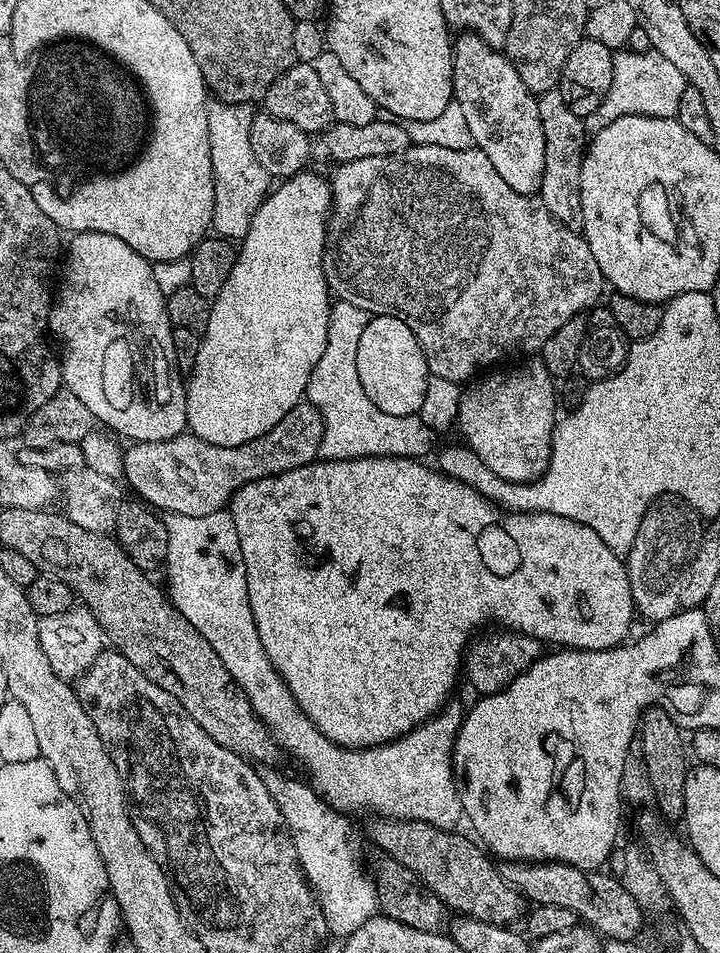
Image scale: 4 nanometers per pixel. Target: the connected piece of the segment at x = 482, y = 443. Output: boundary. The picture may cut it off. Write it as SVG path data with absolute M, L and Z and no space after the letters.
M528 358L517 364L520 364L517 368L501 367L489 371L475 382L469 383L460 394L457 421L458 429L464 435L463 443L472 448L480 461L494 470L494 474L498 474L498 478L515 484L531 484L543 476L550 462L552 431L556 428L558 419L558 388L554 377L539 358Z

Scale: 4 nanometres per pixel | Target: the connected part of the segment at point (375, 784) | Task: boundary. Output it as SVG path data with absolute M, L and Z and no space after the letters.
M221 510L214 514L206 514L202 518L190 518L190 514L174 514L167 513L163 517L166 526L166 558L164 559L163 571L168 572L168 588L166 584L166 595L171 600L172 605L177 608L186 618L186 622L190 622L190 626L194 626L194 630L198 630L198 634L202 634L202 638L206 638L206 642L210 642L210 646L218 654L218 658L222 658L222 662L226 666L226 670L230 674L230 678L234 678L234 682L246 694L246 698L250 702L250 706L256 711L258 719L270 730L272 737L276 739L277 744L285 753L288 752L308 771L307 779L316 790L317 796L326 801L328 805L345 814L353 814L352 812L376 812L377 817L387 818L390 820L417 820L418 822L426 822L435 828L443 828L452 830L457 827L456 823L462 820L462 809L460 807L460 795L456 789L456 777L452 775L452 747L456 741L456 735L460 729L460 721L463 720L465 709L460 704L459 699L449 699L448 703L440 709L436 715L419 726L413 731L406 733L405 736L399 736L397 740L391 740L385 744L379 744L373 748L343 748L334 742L330 742L330 738L326 738L326 734L322 734L314 726L314 722L310 722L310 718L306 718L306 714L298 706L296 699L286 686L286 682L278 674L278 670L274 670L274 666L270 662L270 658L266 658L266 650L262 650L262 642L258 638L258 626L254 626L254 614L250 610L250 598L246 590L246 566L242 558L242 546L238 542L238 530L234 530L234 522L232 521L232 513L228 510Z

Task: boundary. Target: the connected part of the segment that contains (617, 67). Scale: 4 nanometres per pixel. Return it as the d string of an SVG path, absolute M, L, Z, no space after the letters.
M620 50L612 57L614 62L614 82L610 82L610 94L586 118L589 129L599 130L623 116L653 116L654 118L674 118L678 114L678 101L685 88L682 70L677 70L662 54L645 50L645 52L628 52Z

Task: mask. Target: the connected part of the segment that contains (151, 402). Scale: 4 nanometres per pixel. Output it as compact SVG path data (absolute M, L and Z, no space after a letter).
M78 232L67 241L68 257L64 260L64 277L59 277L58 291L52 301L52 307L48 309L48 330L53 337L56 336L64 343L64 356L60 360L60 375L65 389L72 391L78 396L79 401L90 410L90 414L96 422L104 423L103 427L109 433L117 437L125 436L125 441L141 444L142 442L166 442L175 436L185 435L188 428L188 415L186 414L186 391L185 381L174 362L174 342L172 341L172 323L168 320L168 311L164 305L166 294L158 290L158 282L154 282L153 261L138 254L122 238L114 238L114 234L102 234L101 232Z

